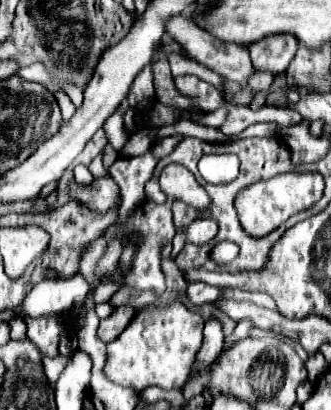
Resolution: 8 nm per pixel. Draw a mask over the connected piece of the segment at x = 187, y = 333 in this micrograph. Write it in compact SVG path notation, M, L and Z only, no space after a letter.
M172 300L166 306L146 306L138 310L130 326L108 344L106 376L122 386L144 390L146 386L160 386L164 390L182 388L188 380L190 368L202 346L204 318L190 310L182 300Z

